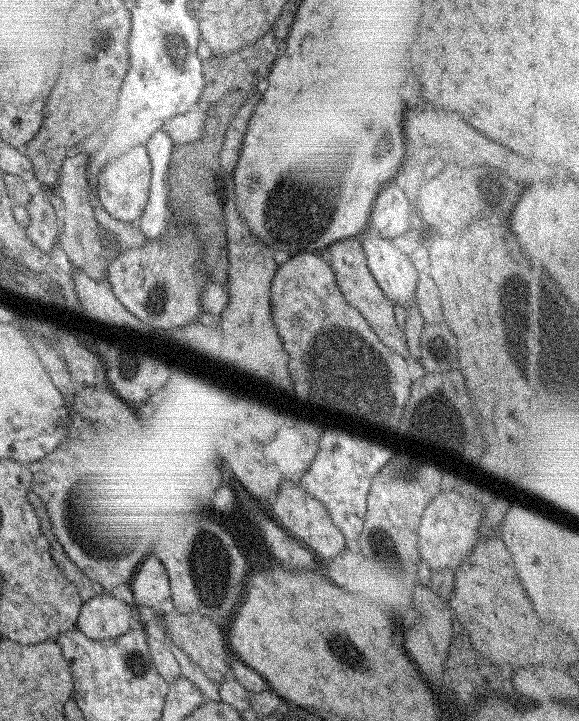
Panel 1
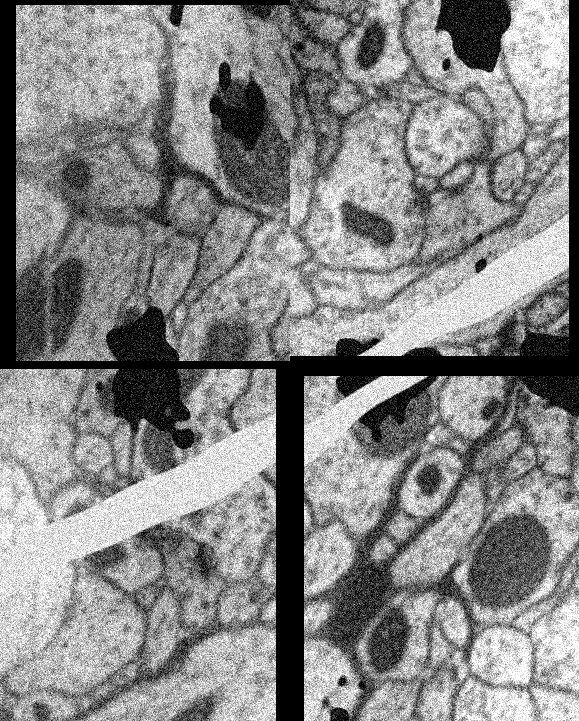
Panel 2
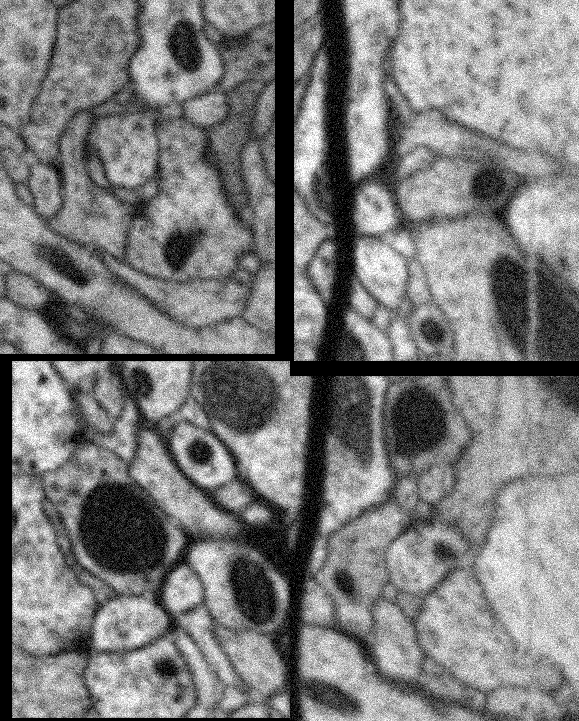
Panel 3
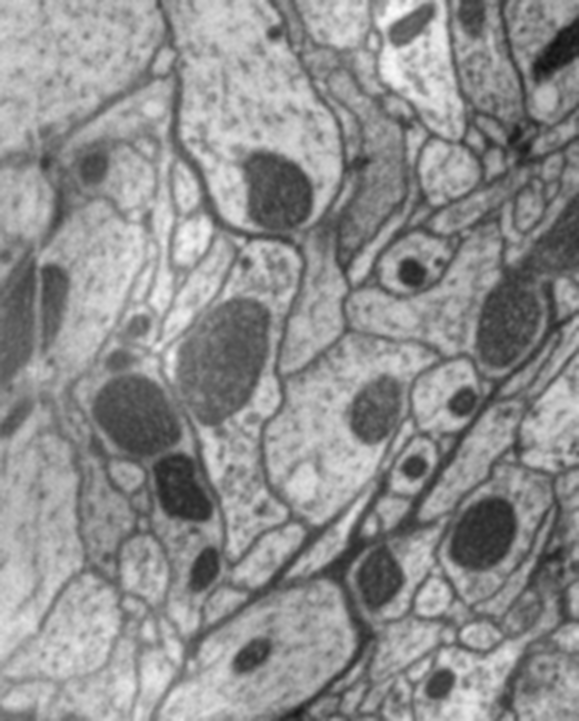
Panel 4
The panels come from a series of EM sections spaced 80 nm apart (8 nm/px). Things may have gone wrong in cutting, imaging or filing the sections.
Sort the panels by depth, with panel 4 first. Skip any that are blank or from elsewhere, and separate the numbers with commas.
4, 1, 3, 2

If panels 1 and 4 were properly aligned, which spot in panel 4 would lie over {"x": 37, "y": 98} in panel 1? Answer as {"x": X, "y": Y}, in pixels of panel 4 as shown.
{"x": 535, "y": 83}

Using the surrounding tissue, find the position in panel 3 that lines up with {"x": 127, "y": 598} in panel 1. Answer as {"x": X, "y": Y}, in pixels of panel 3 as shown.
{"x": 153, "y": 607}

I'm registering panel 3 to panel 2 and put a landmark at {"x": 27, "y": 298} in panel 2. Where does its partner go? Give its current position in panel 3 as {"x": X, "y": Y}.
{"x": 554, "y": 300}

